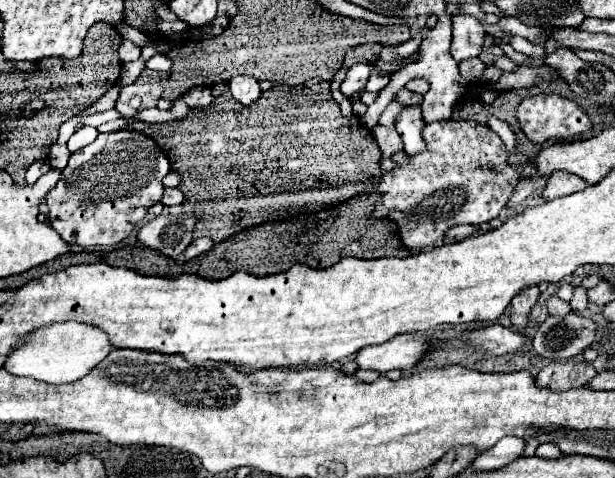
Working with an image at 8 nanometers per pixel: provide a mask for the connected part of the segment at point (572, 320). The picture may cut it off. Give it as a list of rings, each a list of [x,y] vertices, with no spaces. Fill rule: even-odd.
[[[573,312],[563,318],[547,316],[547,320],[535,332],[533,348],[539,356],[565,362],[589,348],[595,340],[595,332],[593,320]]]

